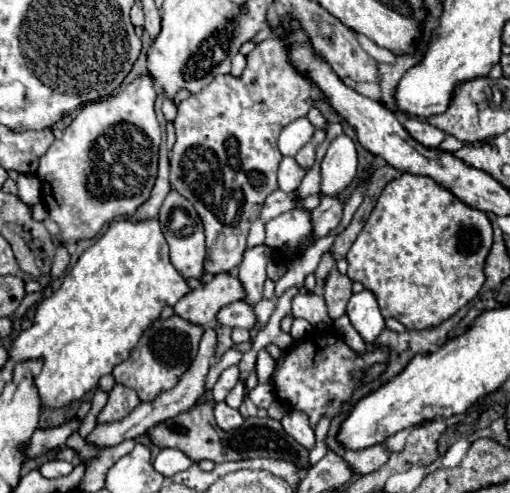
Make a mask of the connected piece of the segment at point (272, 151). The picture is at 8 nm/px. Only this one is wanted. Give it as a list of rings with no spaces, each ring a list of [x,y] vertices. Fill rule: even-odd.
[[[272,37],[262,41],[246,59],[248,65],[240,77],[216,75],[214,81],[206,85],[200,93],[188,97],[186,101],[180,101],[174,121],[176,143],[170,151],[170,185],[194,205],[204,223],[208,249],[204,269],[208,273],[232,271],[242,261],[248,229],[252,221],[260,215],[264,199],[278,189],[276,173],[282,161],[278,135],[288,123],[306,117],[306,113],[314,105],[314,83],[308,79],[306,73],[298,71],[290,63],[290,49],[284,37]],[[252,171],[258,171],[258,175],[262,175],[260,183],[254,181]]]

